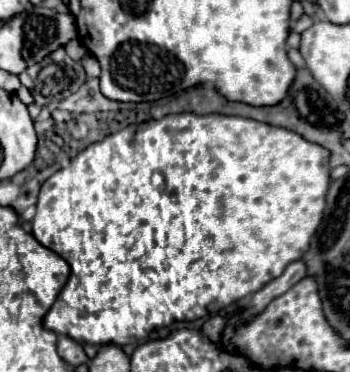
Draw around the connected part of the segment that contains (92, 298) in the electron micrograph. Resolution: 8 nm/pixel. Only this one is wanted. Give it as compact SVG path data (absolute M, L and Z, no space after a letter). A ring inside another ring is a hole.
M177 113L163 119L129 125L117 133L107 135L105 139L89 145L77 157L73 157L65 169L59 169L55 175L51 175L39 193L37 215L33 217L31 233L41 245L59 253L71 265L71 277L53 307L49 309L45 317L45 327L55 333L69 335L79 343L115 343L123 347L127 343L145 341L151 331L167 327L173 321L193 321L223 311L231 303L259 291L265 283L279 277L291 261L303 257L305 249L309 249L313 233L317 231L317 225L321 223L321 213L325 209L325 193L329 191L331 183L329 171L329 151L321 149L321 145L313 145L311 141L297 137L297 133L289 133L289 129L259 123L247 117L229 117L219 113Z

